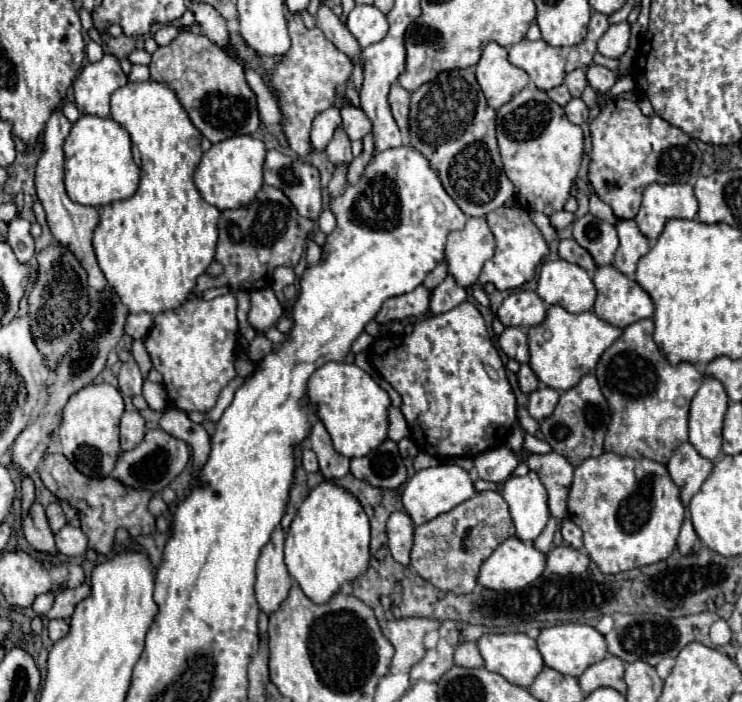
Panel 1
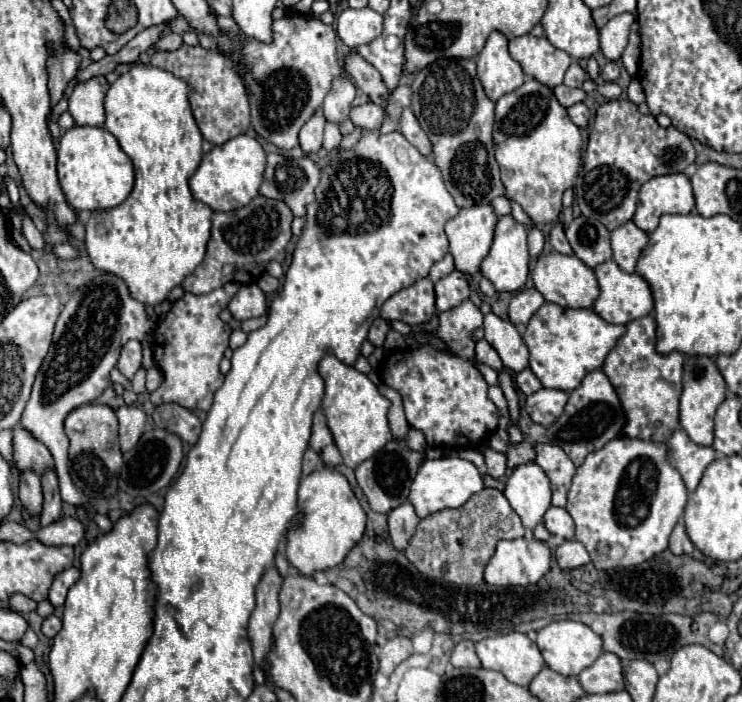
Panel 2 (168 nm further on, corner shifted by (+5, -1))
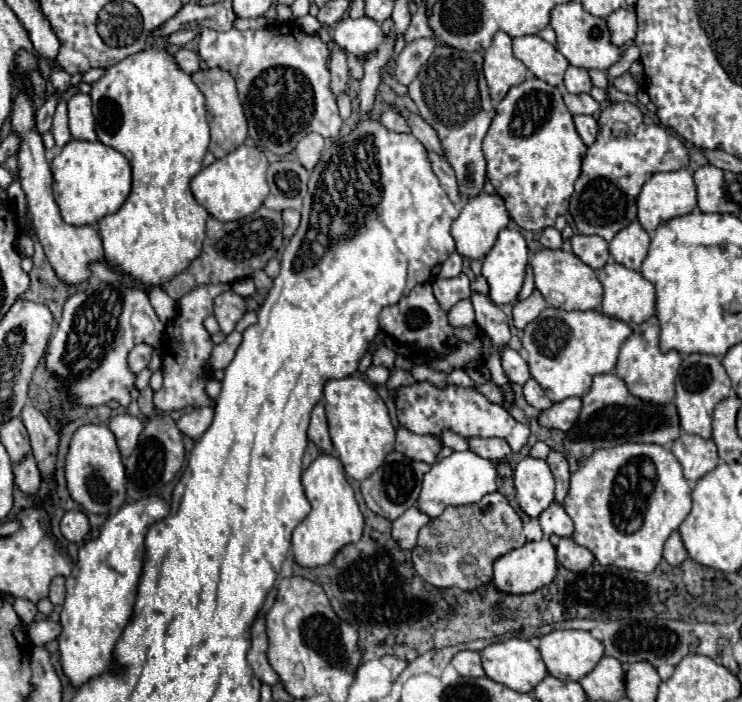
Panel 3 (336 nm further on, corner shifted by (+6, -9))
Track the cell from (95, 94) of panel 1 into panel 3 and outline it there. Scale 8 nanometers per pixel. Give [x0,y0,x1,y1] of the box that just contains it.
[68,92,96,140]

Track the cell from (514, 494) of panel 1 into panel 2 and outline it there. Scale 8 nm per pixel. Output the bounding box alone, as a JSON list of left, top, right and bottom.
[503,462,551,528]

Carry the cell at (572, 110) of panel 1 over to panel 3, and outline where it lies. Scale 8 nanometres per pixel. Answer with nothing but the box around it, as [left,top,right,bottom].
[574,116,598,146]

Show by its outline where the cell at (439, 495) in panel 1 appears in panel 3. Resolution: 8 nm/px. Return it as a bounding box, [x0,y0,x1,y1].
[418,452,498,518]

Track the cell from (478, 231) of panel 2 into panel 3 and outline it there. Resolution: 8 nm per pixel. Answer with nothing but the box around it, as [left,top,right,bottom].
[452,194,510,260]

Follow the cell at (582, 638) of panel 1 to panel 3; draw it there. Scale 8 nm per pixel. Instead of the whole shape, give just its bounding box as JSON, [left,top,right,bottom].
[538,630,604,680]

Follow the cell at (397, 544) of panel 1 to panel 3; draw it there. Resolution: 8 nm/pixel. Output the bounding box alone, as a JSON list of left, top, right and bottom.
[392,506,430,550]

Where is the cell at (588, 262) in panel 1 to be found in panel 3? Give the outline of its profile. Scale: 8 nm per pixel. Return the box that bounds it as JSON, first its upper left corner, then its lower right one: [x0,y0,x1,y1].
[540,228,562,250]

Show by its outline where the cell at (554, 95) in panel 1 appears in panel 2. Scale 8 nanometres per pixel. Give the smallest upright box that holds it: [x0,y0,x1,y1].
[553,84,587,108]

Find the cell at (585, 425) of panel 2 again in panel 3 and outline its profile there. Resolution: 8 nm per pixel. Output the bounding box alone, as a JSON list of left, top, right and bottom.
[564,372,680,472]

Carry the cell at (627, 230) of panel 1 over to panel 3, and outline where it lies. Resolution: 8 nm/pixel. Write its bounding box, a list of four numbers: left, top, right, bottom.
[610,220,650,270]

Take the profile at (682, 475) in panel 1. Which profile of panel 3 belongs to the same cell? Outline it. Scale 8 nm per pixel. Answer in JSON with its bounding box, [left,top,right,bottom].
[670,434,718,484]

